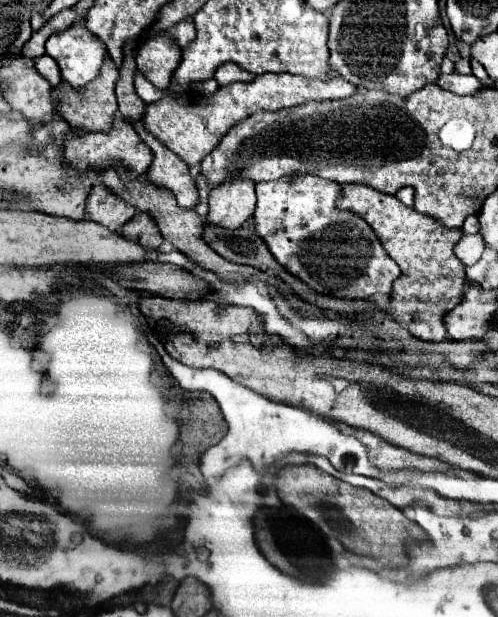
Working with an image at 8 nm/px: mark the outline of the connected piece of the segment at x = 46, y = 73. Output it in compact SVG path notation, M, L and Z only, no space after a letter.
M44 54L44 56L40 56L40 58L36 58L34 60L36 62L36 68L38 68L38 72L54 86L54 88L58 88L60 86L60 70L58 70L58 64L48 56L48 54Z

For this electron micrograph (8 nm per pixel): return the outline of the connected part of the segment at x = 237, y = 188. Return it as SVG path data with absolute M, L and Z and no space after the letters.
M236 180L218 186L208 196L210 210L206 222L212 226L220 226L224 230L236 230L254 214L254 204L256 192L252 182Z

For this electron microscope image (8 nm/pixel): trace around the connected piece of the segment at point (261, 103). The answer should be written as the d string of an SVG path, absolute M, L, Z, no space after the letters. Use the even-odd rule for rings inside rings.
M264 74L256 76L252 82L234 82L228 86L222 86L214 96L202 96L202 94L180 94L170 96L164 94L158 102L152 102L146 106L144 124L146 130L150 130L160 142L170 148L174 154L178 154L188 166L200 164L208 152L212 152L222 136L234 128L238 122L248 118L250 114L268 110L278 112L282 108L294 108L298 104L304 104L308 100L342 100L356 92L356 86L352 86L348 80L336 76L330 80L306 80L296 78L290 74ZM190 98L190 100L184 100ZM200 98L200 104L198 100Z

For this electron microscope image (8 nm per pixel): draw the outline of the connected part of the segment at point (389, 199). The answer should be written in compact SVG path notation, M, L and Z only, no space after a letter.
M340 184L340 192L342 198L338 198L336 208L350 210L362 216L368 222L368 226L372 226L372 230L376 232L384 250L394 258L394 262L402 270L400 278L394 282L388 300L388 310L392 318L420 340L450 340L442 318L462 300L466 284L464 264L456 258L452 250L460 240L462 230L446 230L434 218L426 218L414 208L402 204L396 196L382 194L366 184Z

